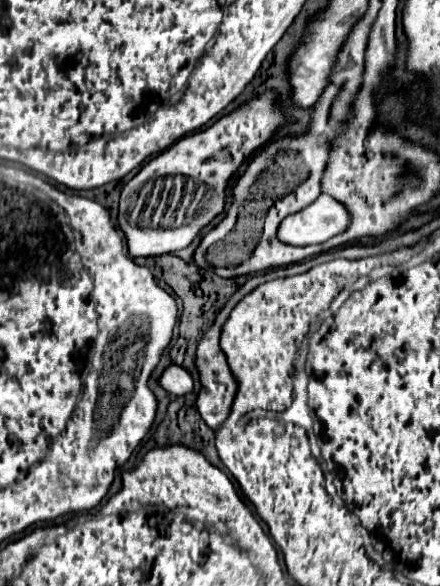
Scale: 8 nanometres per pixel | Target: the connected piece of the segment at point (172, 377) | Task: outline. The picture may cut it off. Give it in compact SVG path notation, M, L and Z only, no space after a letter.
M171 365L161 375L161 385L167 393L173 395L187 395L193 389L193 377L191 373L181 365Z

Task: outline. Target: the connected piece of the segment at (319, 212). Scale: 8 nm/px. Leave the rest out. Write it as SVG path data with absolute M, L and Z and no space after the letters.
M321 195L313 205L281 223L281 241L289 245L315 245L347 231L349 225L351 215L347 207L329 195Z

